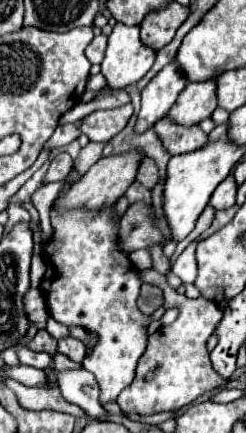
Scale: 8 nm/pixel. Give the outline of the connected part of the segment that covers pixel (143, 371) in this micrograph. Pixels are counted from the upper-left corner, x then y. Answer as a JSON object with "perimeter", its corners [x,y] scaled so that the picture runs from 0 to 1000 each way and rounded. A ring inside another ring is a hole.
{"perimeter":[[[630,621],[573,626],[581,649],[642,658],[671,677],[671,709],[728,709],[728,732],[671,755],[646,755],[614,778],[589,815],[573,820],[549,857],[541,885],[484,908],[476,931],[516,954],[565,954],[565,958],[622,958],[646,949],[728,949],[833,908],[858,908],[882,894],[907,894],[923,875],[890,871],[850,834],[841,811],[841,783],[882,755],[882,737],[907,732],[907,718],[882,714],[882,704],[850,691],[760,691],[752,681],[728,681],[687,654],[679,635],[638,630]]]}

